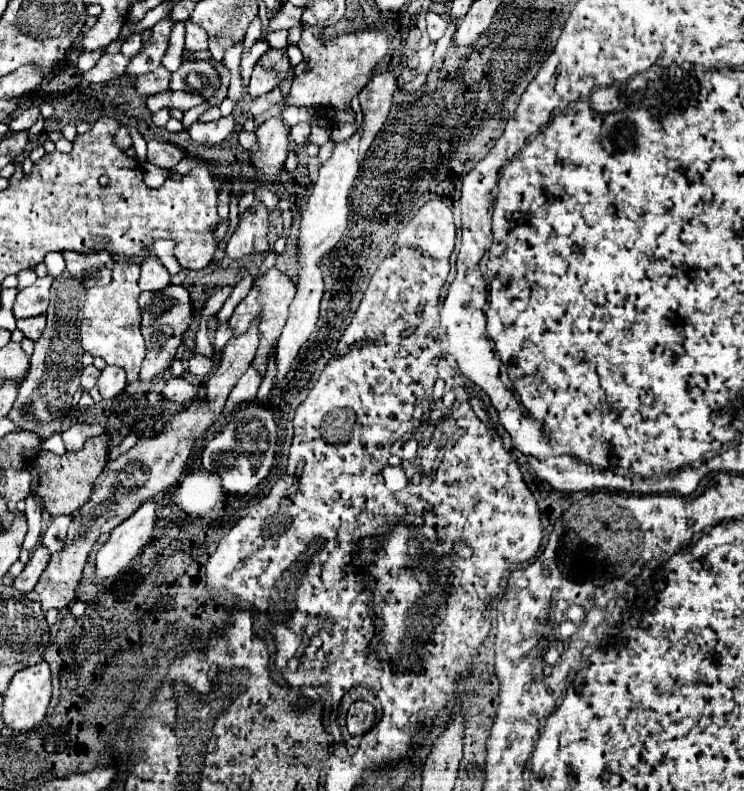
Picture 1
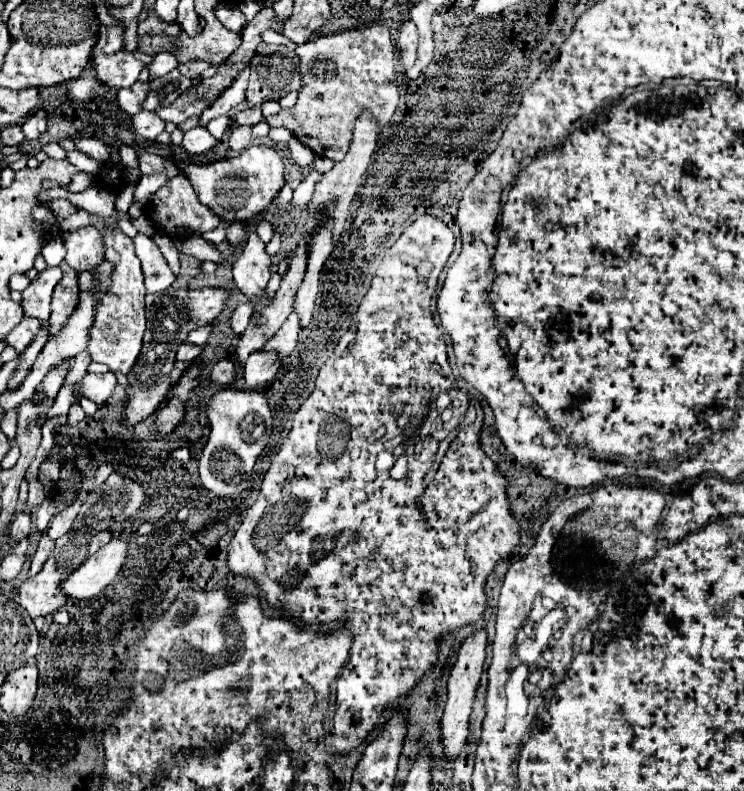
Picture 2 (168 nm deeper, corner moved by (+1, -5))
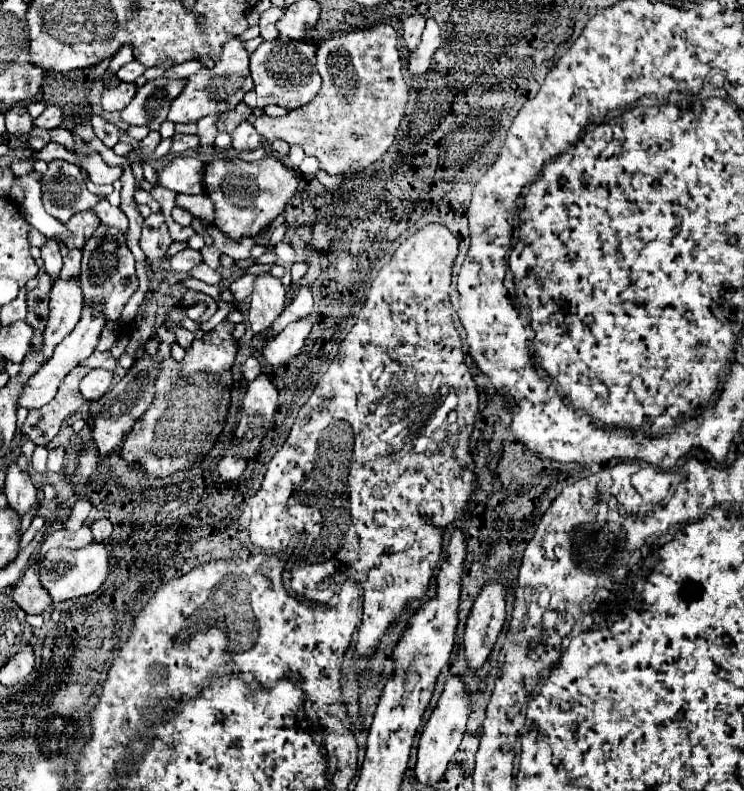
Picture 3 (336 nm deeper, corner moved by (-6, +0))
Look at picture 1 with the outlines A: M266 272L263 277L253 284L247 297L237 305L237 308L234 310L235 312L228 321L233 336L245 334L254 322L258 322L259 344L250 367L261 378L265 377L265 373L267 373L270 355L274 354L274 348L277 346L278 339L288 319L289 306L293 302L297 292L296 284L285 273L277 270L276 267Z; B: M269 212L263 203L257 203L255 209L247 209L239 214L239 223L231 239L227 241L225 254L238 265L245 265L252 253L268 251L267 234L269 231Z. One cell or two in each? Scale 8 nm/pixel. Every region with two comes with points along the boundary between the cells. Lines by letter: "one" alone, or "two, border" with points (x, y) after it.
A: one
B: one

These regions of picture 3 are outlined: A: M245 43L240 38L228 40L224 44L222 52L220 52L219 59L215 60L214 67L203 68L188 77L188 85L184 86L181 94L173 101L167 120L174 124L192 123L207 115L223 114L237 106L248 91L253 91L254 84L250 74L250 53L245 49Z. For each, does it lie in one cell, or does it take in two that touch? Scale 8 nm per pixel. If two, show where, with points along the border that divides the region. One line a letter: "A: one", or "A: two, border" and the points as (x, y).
A: one

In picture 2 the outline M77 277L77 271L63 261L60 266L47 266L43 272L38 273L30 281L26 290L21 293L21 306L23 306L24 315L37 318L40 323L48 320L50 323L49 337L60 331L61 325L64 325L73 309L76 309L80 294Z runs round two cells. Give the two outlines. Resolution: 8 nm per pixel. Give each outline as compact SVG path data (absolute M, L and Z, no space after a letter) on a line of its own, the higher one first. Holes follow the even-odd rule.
M65 261L60 263L62 279L56 284L51 299L51 314L48 319L50 323L49 337L60 331L61 325L68 320L73 309L76 309L79 298L78 273Z
M47 266L30 281L26 290L21 293L24 315L37 318L40 323L49 319L53 290L62 279L62 274L59 266Z

